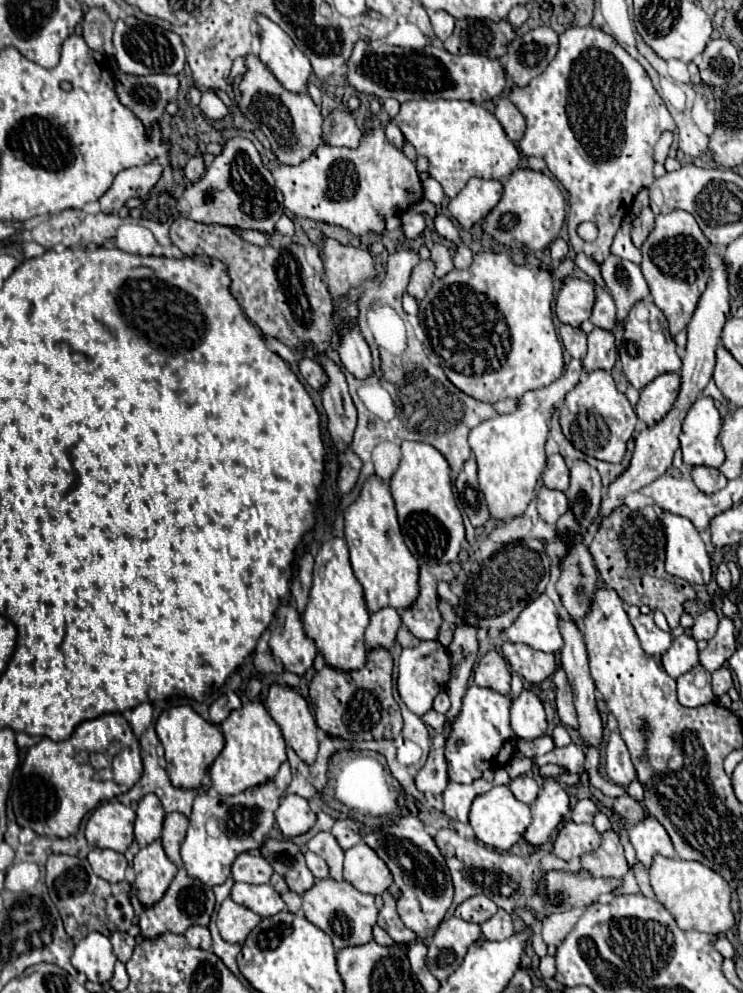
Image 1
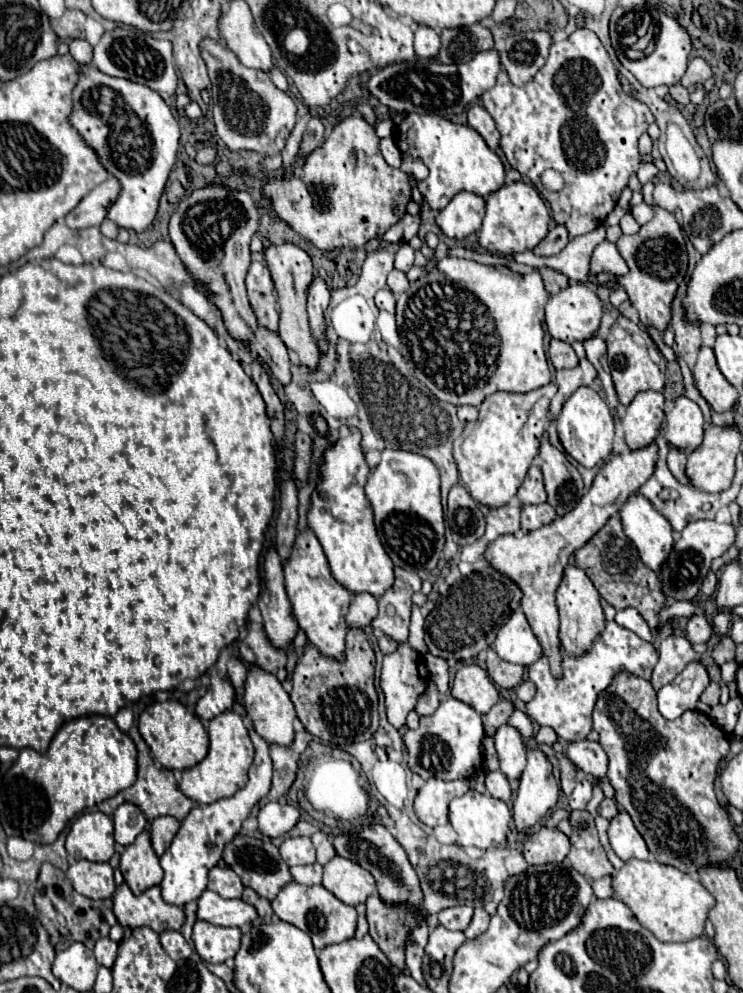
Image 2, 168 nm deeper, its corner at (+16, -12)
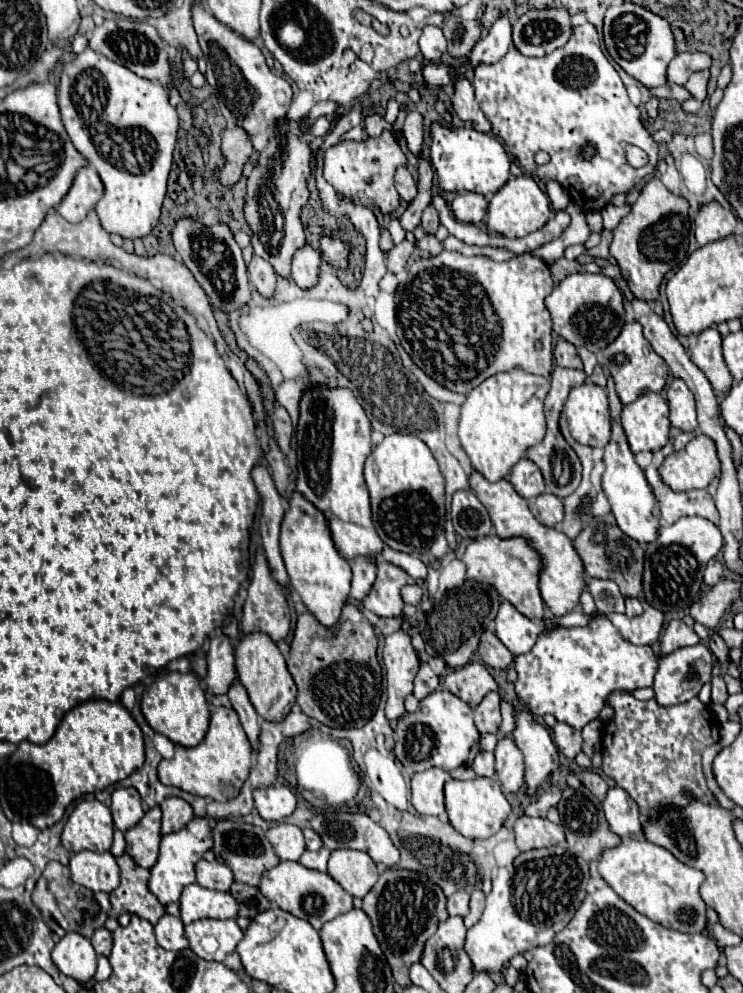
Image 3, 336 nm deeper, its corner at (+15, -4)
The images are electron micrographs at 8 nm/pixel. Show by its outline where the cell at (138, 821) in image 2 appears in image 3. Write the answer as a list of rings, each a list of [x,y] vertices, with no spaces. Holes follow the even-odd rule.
[[[117,788],[111,796],[111,812],[113,812],[113,824],[121,832],[133,828],[145,814],[141,796],[137,796],[135,788]]]

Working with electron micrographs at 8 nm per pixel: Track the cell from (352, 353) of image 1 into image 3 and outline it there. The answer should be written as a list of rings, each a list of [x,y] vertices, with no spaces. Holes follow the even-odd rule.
[[[305,246],[305,248],[297,250],[297,254],[293,256],[293,264],[291,266],[293,266],[291,268],[291,278],[295,280],[295,284],[299,288],[309,290],[309,288],[317,286],[321,256],[311,246]]]

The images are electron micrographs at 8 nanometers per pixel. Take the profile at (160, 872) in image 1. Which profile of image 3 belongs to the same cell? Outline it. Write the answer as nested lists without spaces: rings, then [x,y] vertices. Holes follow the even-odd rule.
[[[151,808],[145,812],[145,816],[135,828],[125,832],[127,840],[125,852],[135,860],[137,866],[149,870],[157,862],[159,840],[161,840],[159,828],[161,828],[161,810]]]

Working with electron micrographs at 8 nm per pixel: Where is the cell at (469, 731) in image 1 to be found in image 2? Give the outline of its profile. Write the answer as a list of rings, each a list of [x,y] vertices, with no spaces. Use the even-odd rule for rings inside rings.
[[[446,698],[440,702],[438,710],[430,716],[420,716],[420,726],[416,730],[406,730],[404,746],[406,746],[406,764],[408,768],[428,780],[430,776],[442,780],[458,780],[470,778],[482,768],[482,716],[468,704]]]

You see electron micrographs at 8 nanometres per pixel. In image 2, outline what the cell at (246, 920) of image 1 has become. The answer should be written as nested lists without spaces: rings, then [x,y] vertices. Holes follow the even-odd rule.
[[[198,920],[194,924],[192,942],[204,962],[222,964],[224,960],[232,958],[238,952],[240,936],[242,936],[240,928],[224,928]]]

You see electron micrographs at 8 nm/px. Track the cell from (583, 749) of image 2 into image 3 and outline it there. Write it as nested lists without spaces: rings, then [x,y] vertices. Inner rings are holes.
[[[563,722],[555,724],[553,736],[555,736],[555,744],[557,744],[559,752],[563,752],[569,760],[573,760],[583,750],[583,738],[581,738],[581,734],[577,734],[575,730],[571,730]]]

